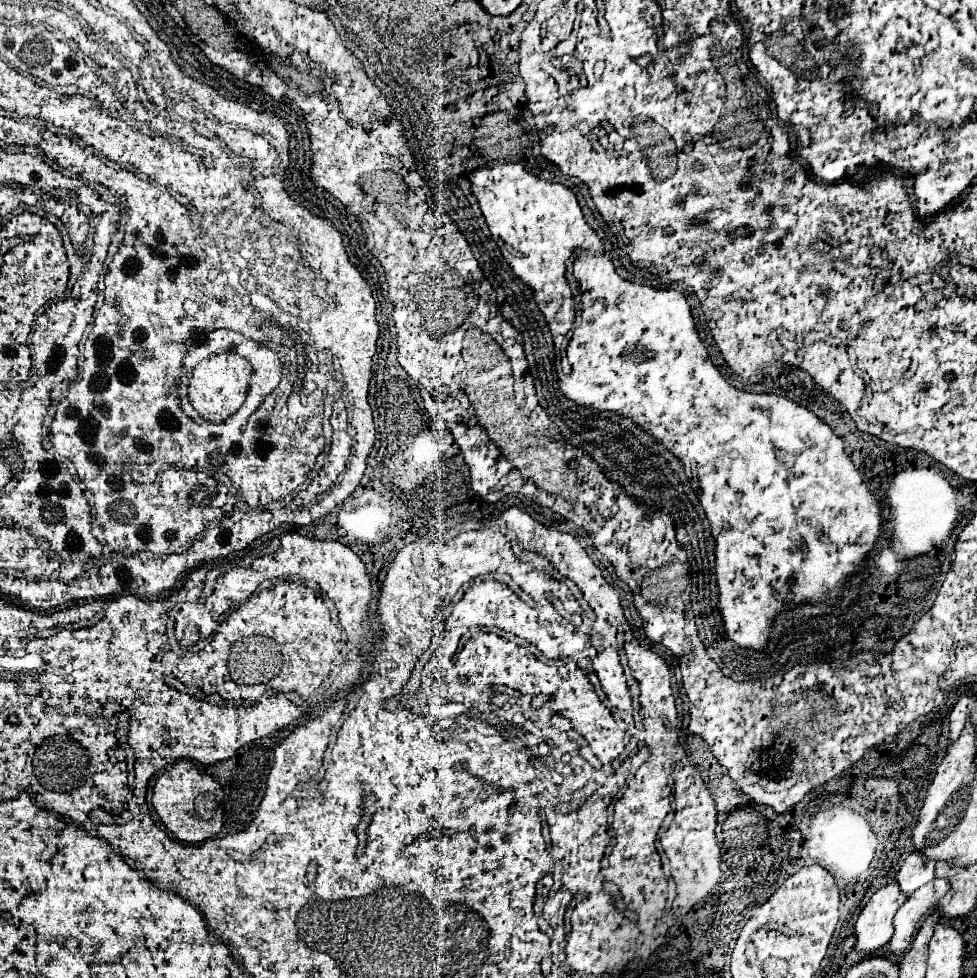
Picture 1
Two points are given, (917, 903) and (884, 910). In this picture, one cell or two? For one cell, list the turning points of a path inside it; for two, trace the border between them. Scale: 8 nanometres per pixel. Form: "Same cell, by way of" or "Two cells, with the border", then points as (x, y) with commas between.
Two cells, with the border (885, 950), (894, 933), (894, 916), (901, 908), (901, 905), (907, 900), (907, 897)

